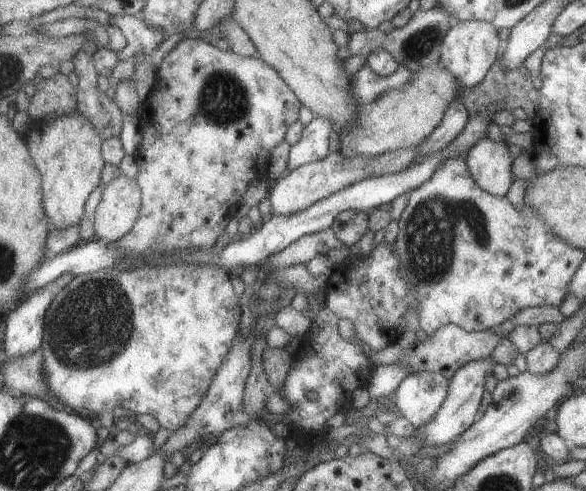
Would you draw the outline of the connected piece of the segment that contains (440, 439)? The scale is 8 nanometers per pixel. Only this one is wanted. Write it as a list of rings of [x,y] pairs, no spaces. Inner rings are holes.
[[[489,356],[470,361],[455,372],[455,375],[450,379],[448,396],[445,398],[441,409],[429,423],[415,430],[415,432],[423,434],[424,446],[433,445],[433,447],[437,447],[443,445],[448,441],[455,440],[468,427],[471,427],[471,424],[475,421],[475,413],[479,411],[479,405],[482,404],[486,379],[489,374],[494,374],[493,368],[496,364],[495,358]]]

